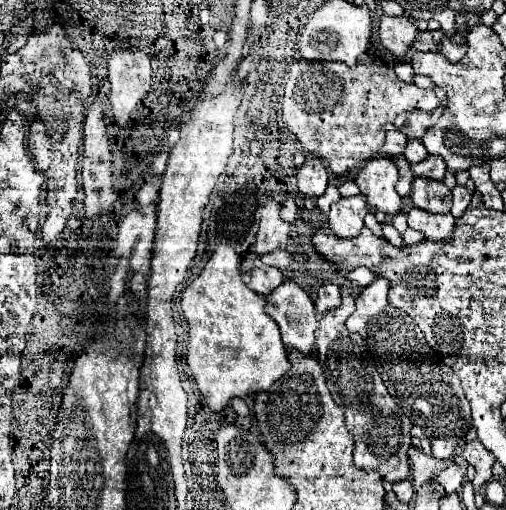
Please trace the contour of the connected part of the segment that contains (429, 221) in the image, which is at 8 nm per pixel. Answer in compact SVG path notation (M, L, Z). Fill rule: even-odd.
M421 208L409 210L409 228L419 230L427 240L449 240L455 228L455 218L451 214L431 214Z

